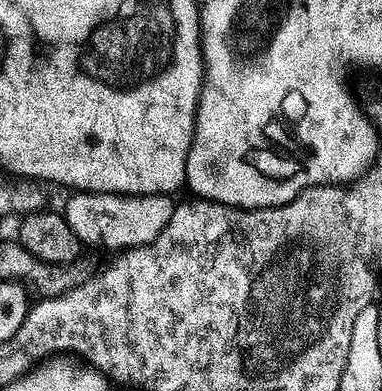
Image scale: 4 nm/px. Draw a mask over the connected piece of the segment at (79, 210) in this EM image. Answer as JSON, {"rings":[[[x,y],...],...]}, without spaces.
{"rings":[[[79,190],[69,195],[64,217],[68,228],[76,232],[83,244],[106,244],[116,252],[128,250],[132,246],[147,246],[154,242],[160,232],[172,220],[176,202],[165,194],[105,194],[91,190]]]}

